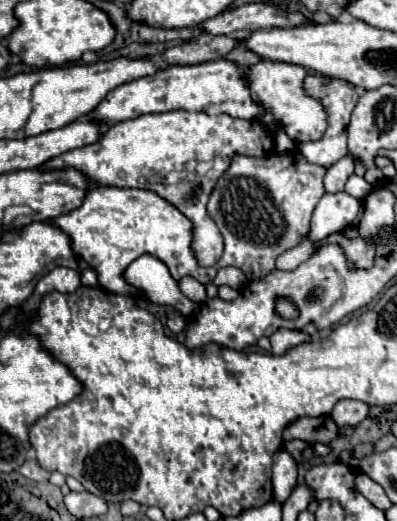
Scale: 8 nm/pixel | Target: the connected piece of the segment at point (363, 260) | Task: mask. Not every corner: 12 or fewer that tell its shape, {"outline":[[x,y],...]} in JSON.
{"outline":[[340,233],[318,241],[338,241],[346,249],[350,267],[370,267],[374,247],[362,239],[346,241]]}

